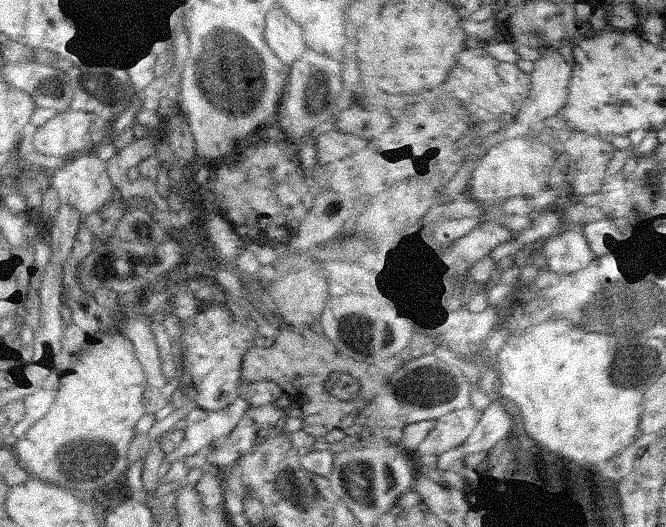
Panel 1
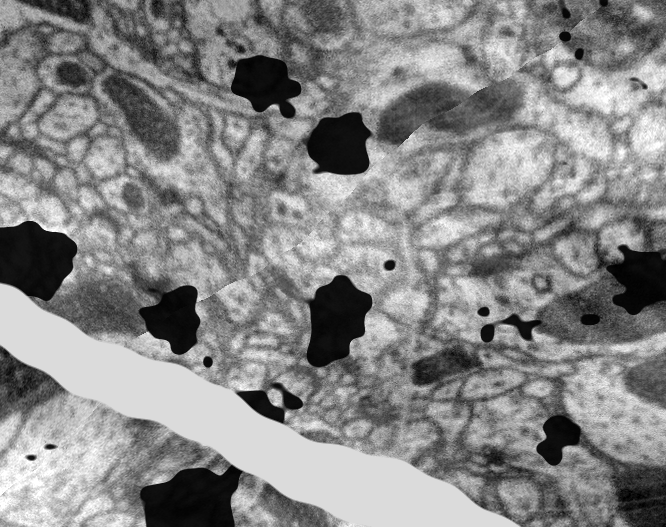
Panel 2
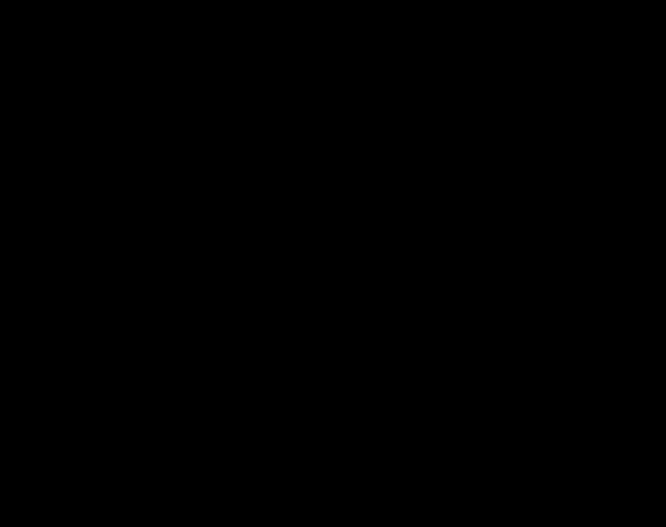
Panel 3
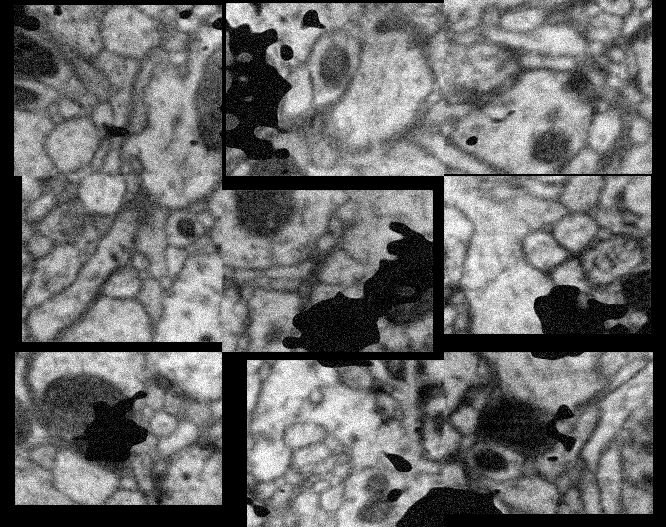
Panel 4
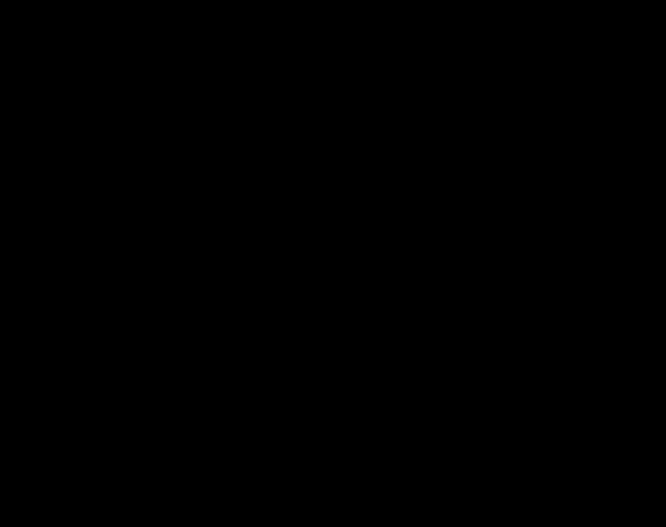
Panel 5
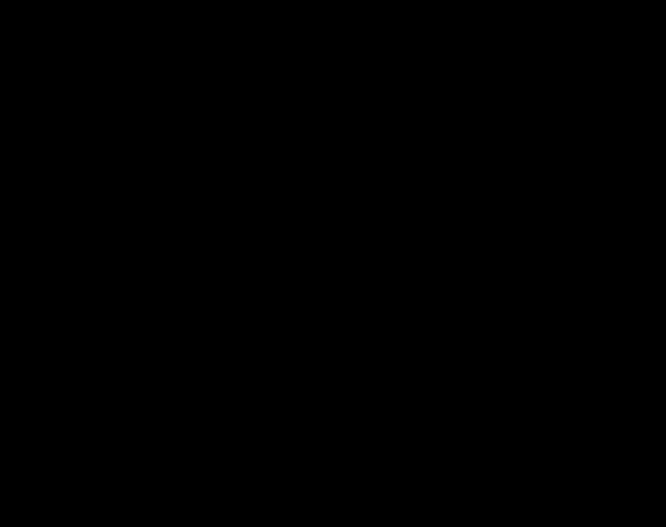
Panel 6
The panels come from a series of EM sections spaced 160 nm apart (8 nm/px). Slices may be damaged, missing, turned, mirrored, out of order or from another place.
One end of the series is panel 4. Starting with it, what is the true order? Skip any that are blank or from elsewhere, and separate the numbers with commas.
4, 1, 2

